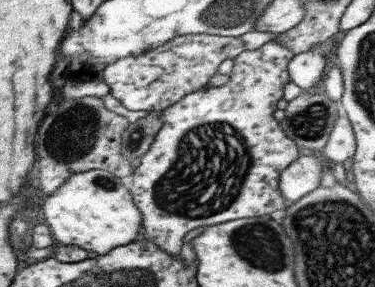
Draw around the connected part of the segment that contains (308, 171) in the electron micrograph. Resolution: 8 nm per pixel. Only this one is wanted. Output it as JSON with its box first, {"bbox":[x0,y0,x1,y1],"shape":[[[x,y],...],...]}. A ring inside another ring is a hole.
{"bbox":[277,154,328,201],"shape":[[[319,154],[304,155],[286,166],[277,179],[284,201],[296,201],[319,186],[320,171],[328,166]]]}

